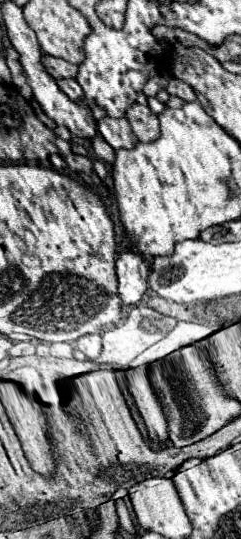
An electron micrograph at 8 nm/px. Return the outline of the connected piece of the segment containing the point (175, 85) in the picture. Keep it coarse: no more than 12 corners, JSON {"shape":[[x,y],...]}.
{"shape":[[170,78],[168,94],[184,102],[196,100],[194,90],[178,78]]}

